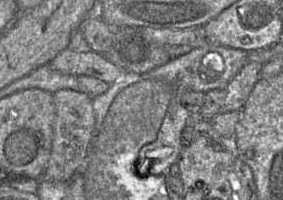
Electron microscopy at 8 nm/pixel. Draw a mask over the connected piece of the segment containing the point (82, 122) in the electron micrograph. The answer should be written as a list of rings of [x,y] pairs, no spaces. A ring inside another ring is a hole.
[[[62,89],[53,94],[53,99],[55,105],[53,143],[42,179],[56,182],[71,178],[84,160],[95,126],[95,115],[93,98],[85,92]]]

